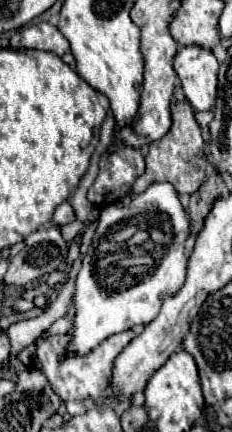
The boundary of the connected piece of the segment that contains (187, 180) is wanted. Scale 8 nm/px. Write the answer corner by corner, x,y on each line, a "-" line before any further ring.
176,85
174,89
174,97
172,97
172,127
170,131
160,139
154,141
148,147
148,155
146,155
146,173
140,175
136,179
136,183
132,185
132,195
140,195
144,193
144,189
148,189
148,185
152,183
172,183
174,189
178,193
196,193
198,187
204,183
206,179
206,171
208,171
208,159
206,159
206,147
204,147
204,139
202,139
202,131
198,121
194,119
194,109
188,103
184,89
180,85

